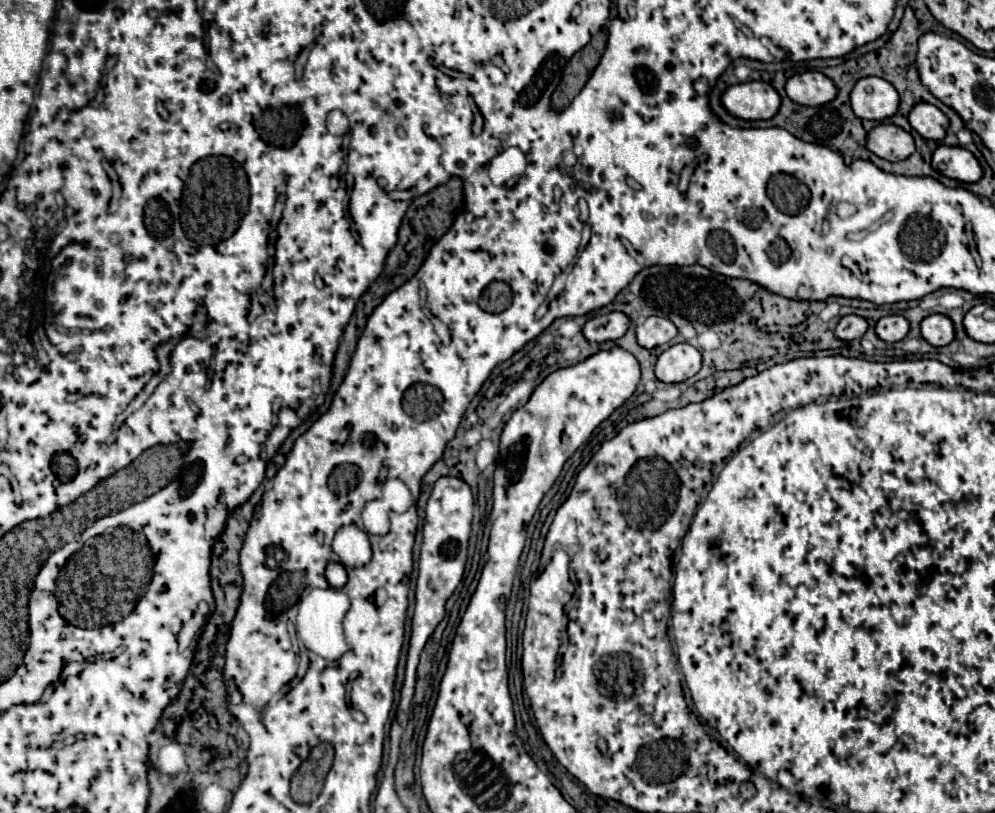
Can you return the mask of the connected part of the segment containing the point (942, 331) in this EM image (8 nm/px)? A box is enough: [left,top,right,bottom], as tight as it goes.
[921,314,953,348]

